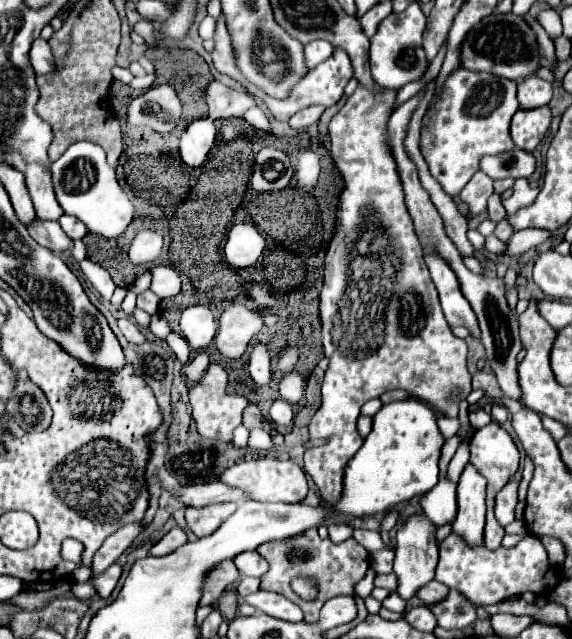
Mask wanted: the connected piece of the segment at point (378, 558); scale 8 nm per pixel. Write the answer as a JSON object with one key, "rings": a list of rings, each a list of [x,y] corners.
{"rings":[[[381,549],[381,551],[375,551],[371,555],[371,561],[373,561],[373,569],[375,573],[391,573],[393,569],[393,559],[395,559],[395,551],[393,549]]]}

